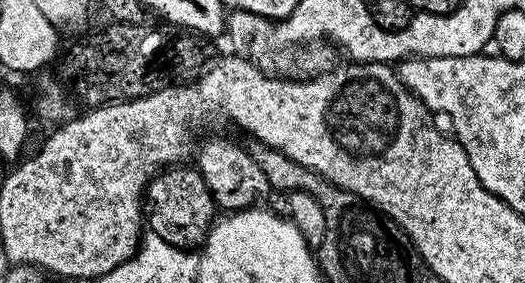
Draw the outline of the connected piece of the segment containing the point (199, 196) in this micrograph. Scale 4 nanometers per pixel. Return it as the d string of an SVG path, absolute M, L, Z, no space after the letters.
M174 164L154 175L144 195L144 222L153 237L181 250L193 251L205 243L216 221L214 197L197 168Z

